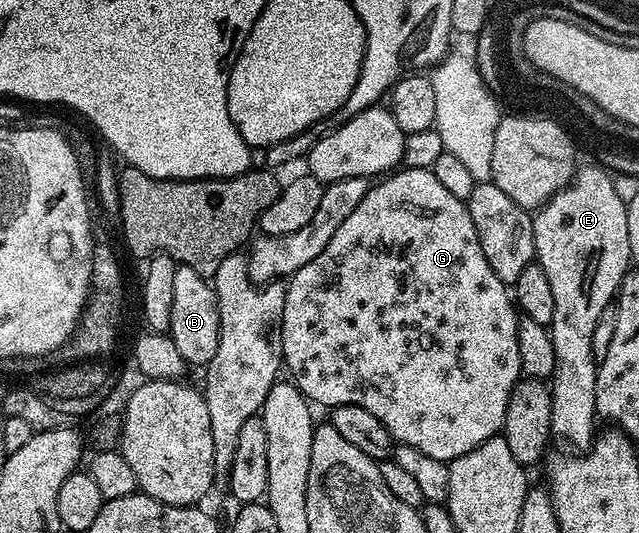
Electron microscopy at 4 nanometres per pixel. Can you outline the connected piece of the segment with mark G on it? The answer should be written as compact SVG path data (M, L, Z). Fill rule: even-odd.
M405 167L374 182L368 193L357 202L355 209L351 209L349 216L339 225L339 229L335 229L325 248L288 276L284 286L285 304L281 307L279 316L280 358L283 360L284 370L289 370L288 378L306 399L314 404L322 403L325 409L332 409L343 403L363 405L363 409L368 409L374 417L383 421L397 443L406 443L427 453L427 457L442 461L470 451L504 428L511 389L522 378L517 341L519 311L510 288L502 279L495 277L495 269L491 269L491 265L487 265L487 257L483 257L483 245L479 245L479 235L475 233L475 223L471 221L466 200L450 193L435 178L432 169Z

